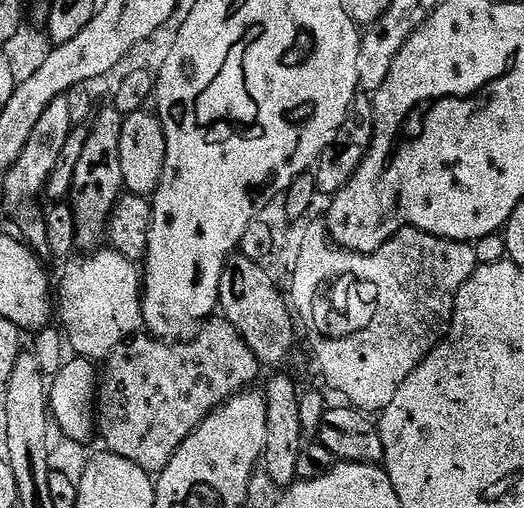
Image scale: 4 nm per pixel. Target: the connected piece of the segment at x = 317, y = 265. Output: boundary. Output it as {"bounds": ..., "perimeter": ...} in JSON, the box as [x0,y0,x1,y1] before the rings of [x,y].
{"bounds":[293,225,479,415],"perimeter":[[[313,225],[305,233],[301,241],[301,250],[297,253],[297,262],[293,265],[293,289],[297,293],[305,293],[305,301],[309,304],[309,345],[317,356],[317,365],[325,376],[325,381],[337,393],[346,397],[352,408],[360,409],[369,415],[380,414],[382,409],[395,399],[395,391],[403,387],[403,379],[419,367],[419,363],[430,351],[435,348],[453,324],[453,311],[457,308],[457,293],[467,283],[470,275],[477,270],[479,262],[477,251],[472,244],[463,241],[448,241],[445,237],[436,237],[430,233],[424,233],[422,229],[400,229],[393,238],[383,247],[379,247],[373,253],[352,253],[349,249],[340,248],[332,244],[328,236],[323,235],[323,229]]]}

